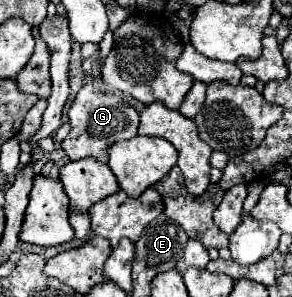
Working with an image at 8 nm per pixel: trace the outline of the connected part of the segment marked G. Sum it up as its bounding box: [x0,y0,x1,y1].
[61,84,139,162]

